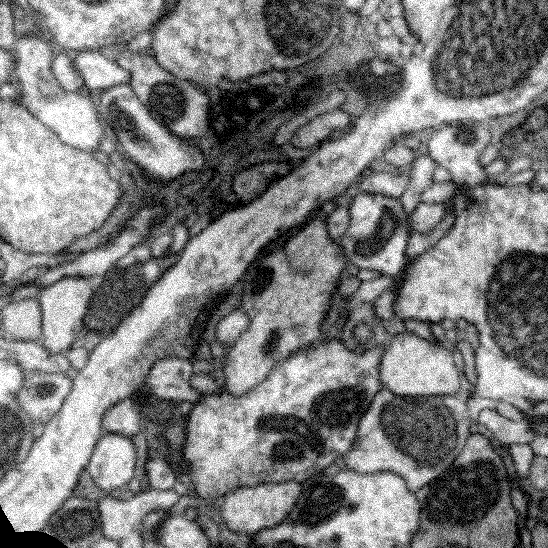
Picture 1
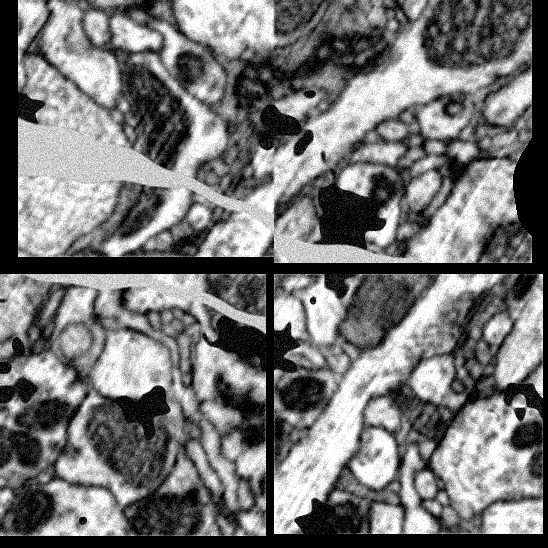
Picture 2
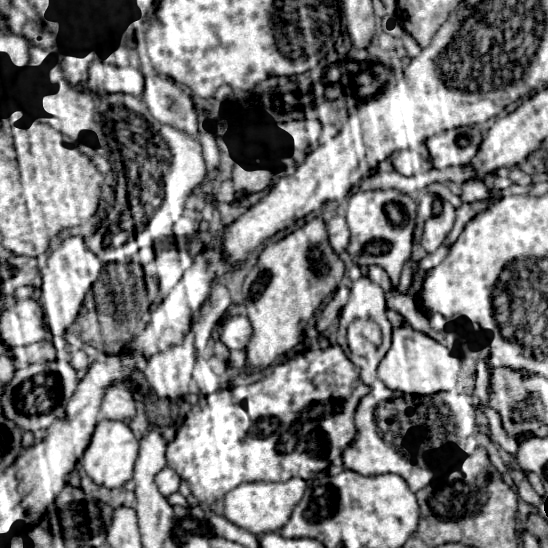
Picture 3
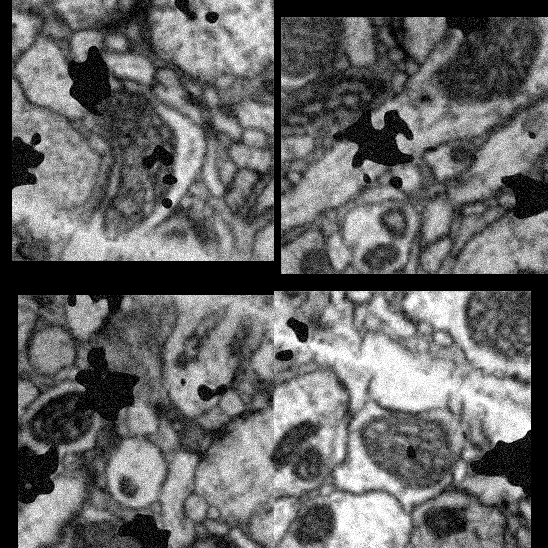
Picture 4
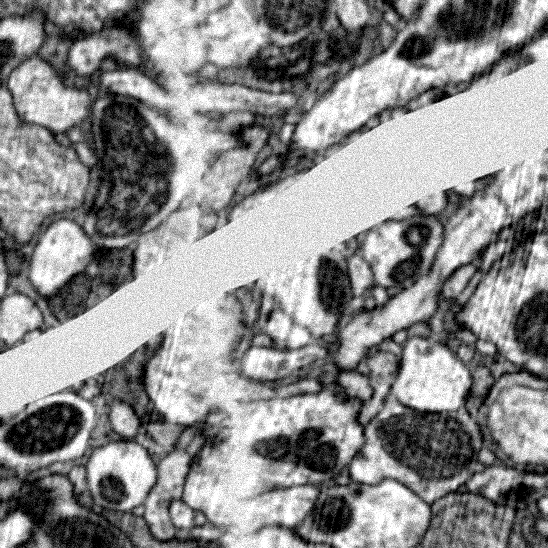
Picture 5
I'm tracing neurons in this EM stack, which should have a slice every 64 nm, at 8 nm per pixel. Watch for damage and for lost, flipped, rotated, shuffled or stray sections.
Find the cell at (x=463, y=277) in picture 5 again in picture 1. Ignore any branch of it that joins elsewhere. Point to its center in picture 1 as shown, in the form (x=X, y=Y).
(x=425, y=217)

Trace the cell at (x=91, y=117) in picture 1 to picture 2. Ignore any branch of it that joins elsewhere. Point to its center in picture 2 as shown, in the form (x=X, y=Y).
(x=97, y=71)

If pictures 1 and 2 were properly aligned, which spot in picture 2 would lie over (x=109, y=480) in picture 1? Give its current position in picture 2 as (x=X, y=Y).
(x=373, y=479)

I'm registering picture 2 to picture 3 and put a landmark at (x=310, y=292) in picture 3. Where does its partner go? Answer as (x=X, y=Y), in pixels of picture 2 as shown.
(x=21, y=301)

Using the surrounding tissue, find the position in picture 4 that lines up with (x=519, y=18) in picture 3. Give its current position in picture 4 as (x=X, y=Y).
(x=517, y=31)

